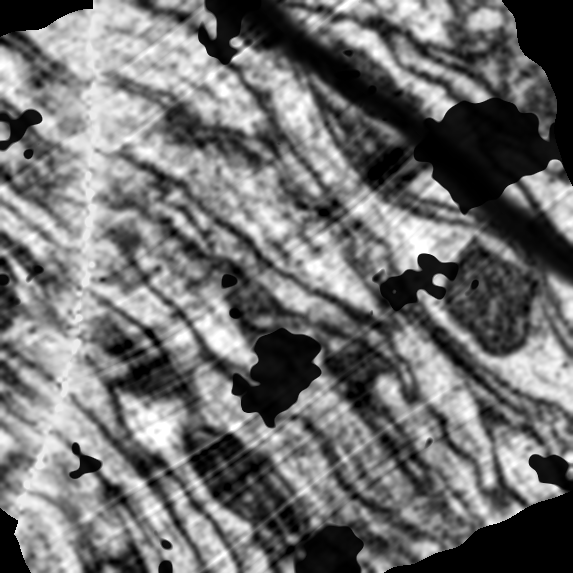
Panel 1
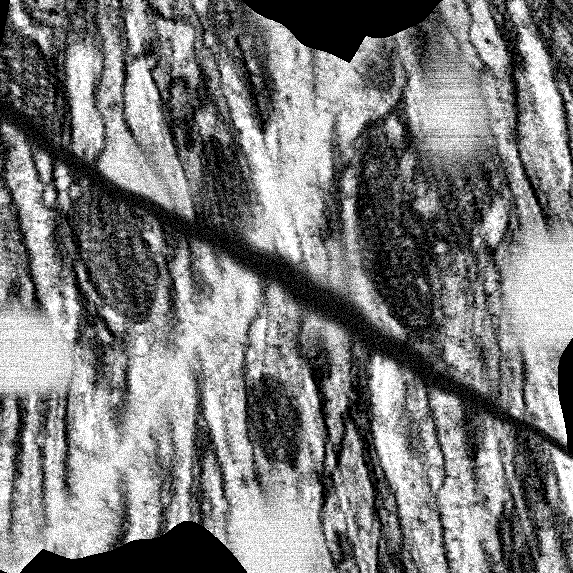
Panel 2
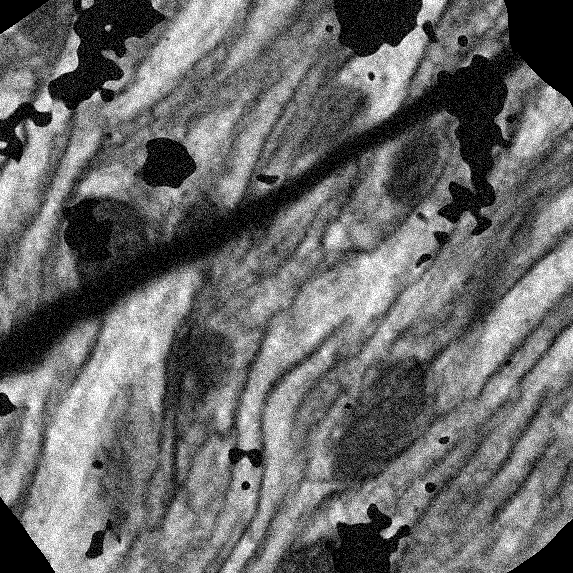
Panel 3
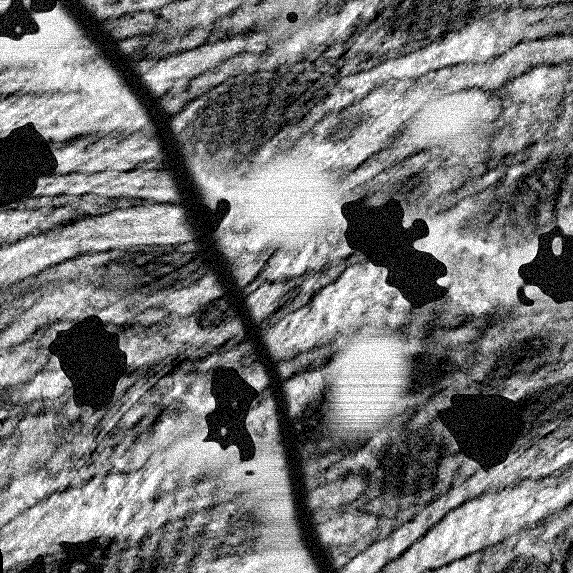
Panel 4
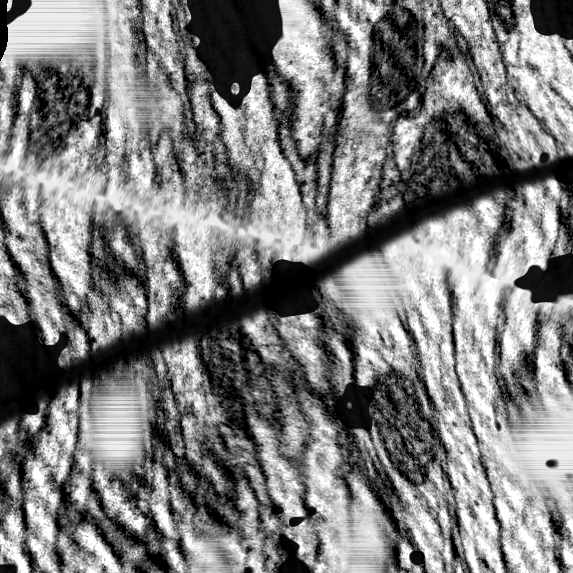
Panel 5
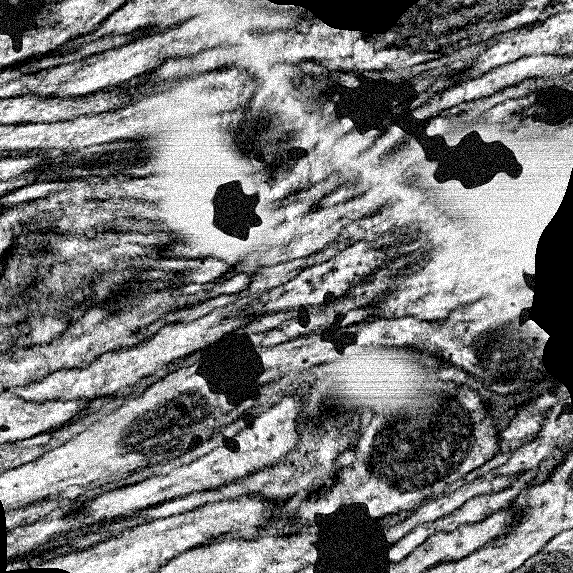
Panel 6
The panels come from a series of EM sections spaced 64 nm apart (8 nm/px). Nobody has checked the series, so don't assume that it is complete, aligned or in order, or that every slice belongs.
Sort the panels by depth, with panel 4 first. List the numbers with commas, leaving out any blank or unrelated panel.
4, 2, 3, 6, 1, 5

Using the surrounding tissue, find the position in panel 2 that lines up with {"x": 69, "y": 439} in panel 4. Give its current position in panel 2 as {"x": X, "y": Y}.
{"x": 410, "y": 531}

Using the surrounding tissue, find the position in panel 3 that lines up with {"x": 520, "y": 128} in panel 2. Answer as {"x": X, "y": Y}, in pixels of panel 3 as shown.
{"x": 27, "y": 221}

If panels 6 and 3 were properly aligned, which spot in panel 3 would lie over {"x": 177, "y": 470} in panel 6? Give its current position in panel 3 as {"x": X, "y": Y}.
{"x": 302, "y": 82}

